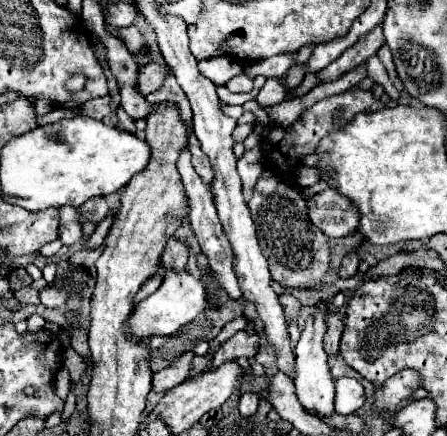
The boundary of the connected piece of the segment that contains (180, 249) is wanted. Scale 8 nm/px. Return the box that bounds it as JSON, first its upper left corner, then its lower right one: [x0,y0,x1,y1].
[160,239,188,271]

